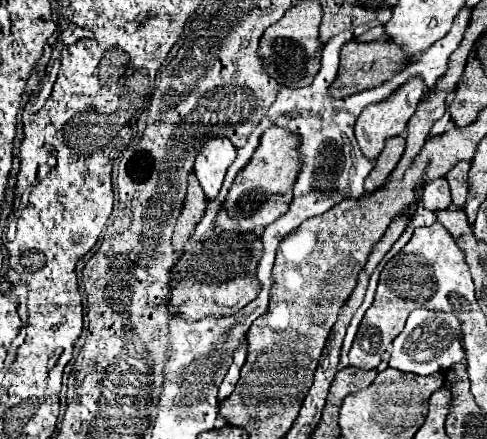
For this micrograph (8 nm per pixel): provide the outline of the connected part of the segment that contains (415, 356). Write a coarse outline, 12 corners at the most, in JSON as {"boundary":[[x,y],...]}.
{"boundary":[[416,309],[392,369],[432,375],[464,357],[452,313]]}

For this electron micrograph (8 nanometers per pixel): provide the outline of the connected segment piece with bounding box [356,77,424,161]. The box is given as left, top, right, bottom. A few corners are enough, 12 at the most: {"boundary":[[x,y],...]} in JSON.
{"boundary":[[420,77],[356,121],[362,153],[374,161],[400,135],[424,95]]}

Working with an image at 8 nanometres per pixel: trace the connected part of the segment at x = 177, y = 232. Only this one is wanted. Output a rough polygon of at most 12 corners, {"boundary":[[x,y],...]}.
{"boundary":[[196,175],[188,179],[188,195],[178,217],[174,253],[184,249],[204,217],[206,203]]}

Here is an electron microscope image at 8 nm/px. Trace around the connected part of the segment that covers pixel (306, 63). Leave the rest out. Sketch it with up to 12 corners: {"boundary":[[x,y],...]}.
{"boundary":[[302,1],[260,39],[266,71],[306,87],[320,71],[322,5]]}

